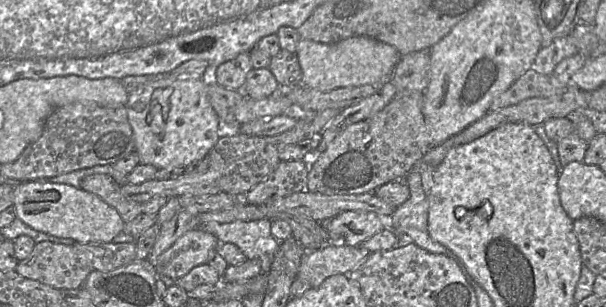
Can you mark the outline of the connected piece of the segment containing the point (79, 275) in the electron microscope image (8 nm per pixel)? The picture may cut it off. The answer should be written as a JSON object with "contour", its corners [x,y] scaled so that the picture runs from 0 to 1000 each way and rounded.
{"contour":[[[79,785],[59,792],[53,824],[26,870],[35,899],[99,945],[137,935],[153,879],[140,821]]]}

